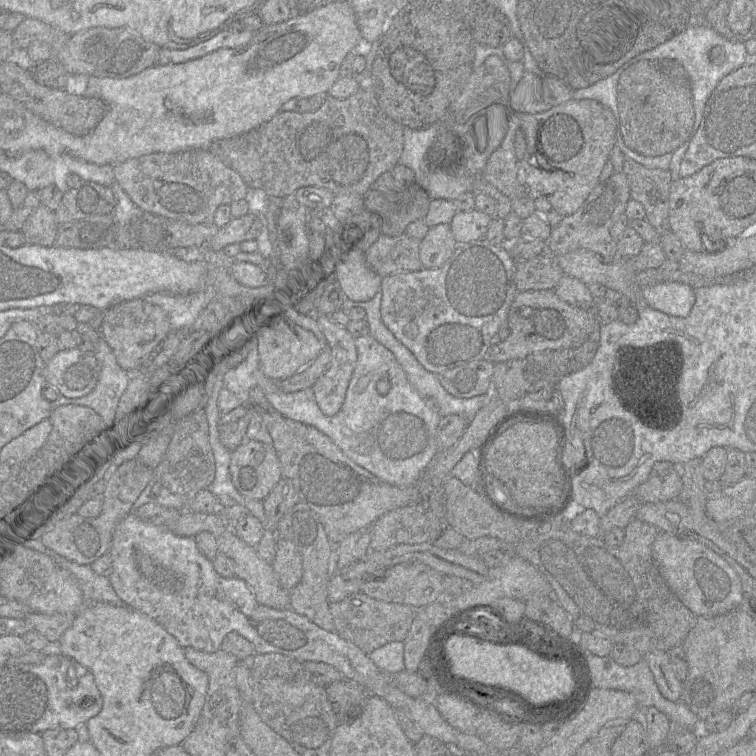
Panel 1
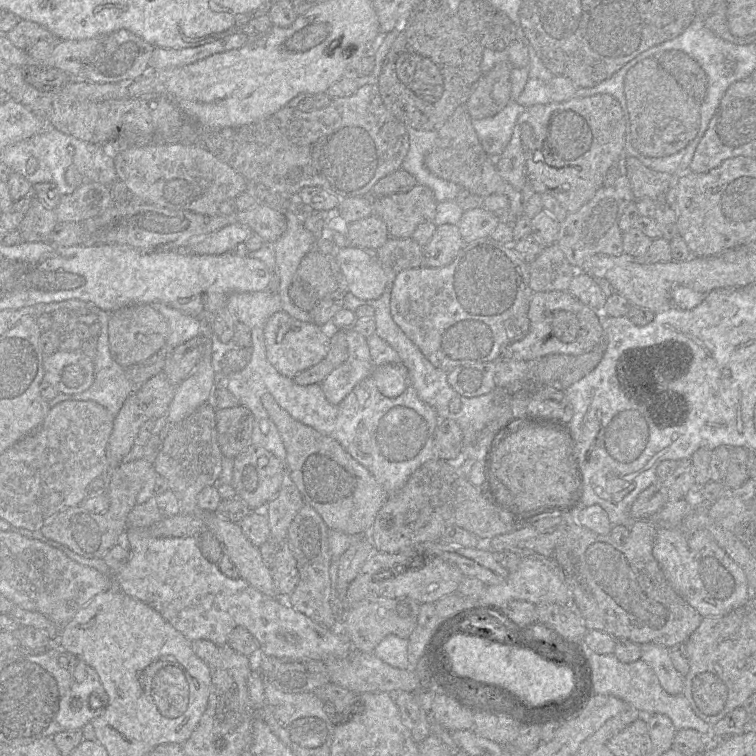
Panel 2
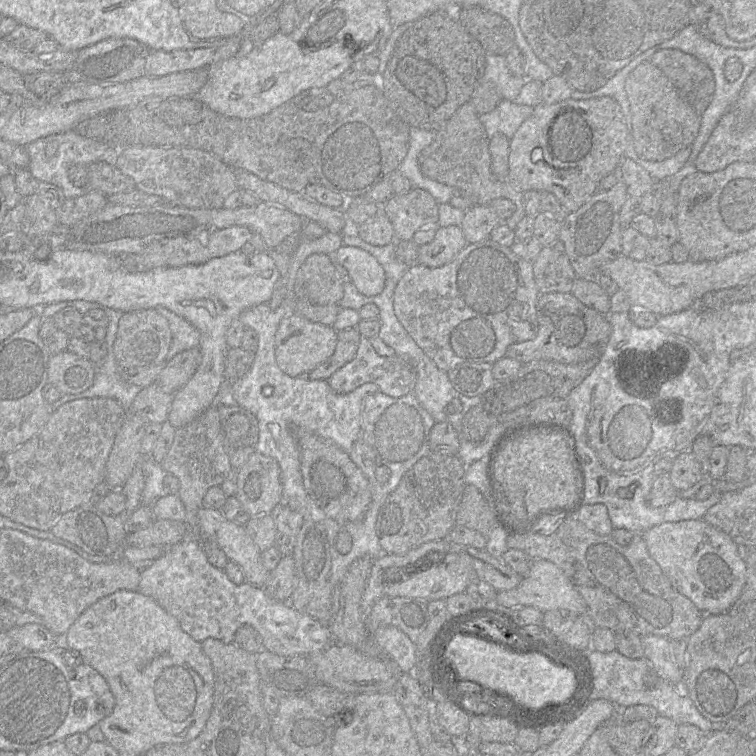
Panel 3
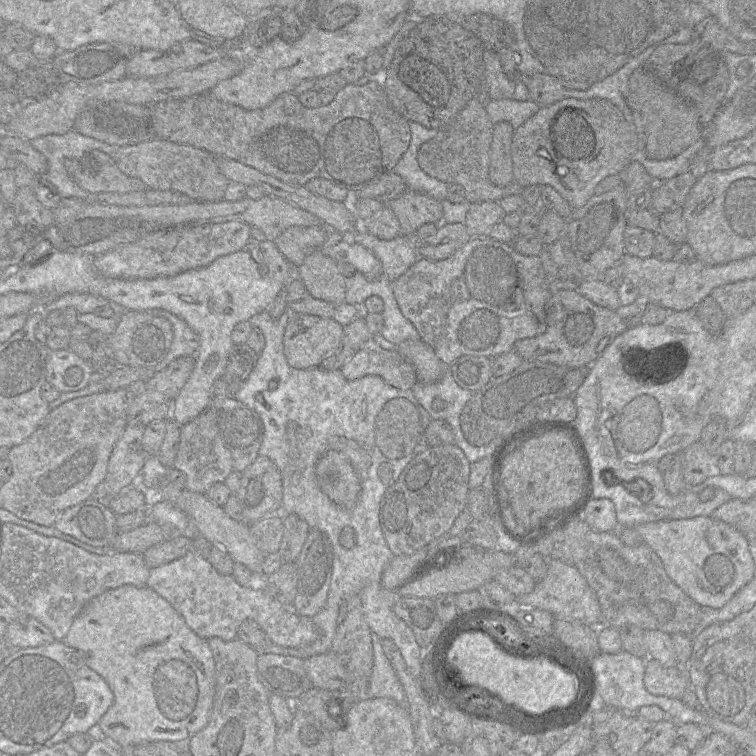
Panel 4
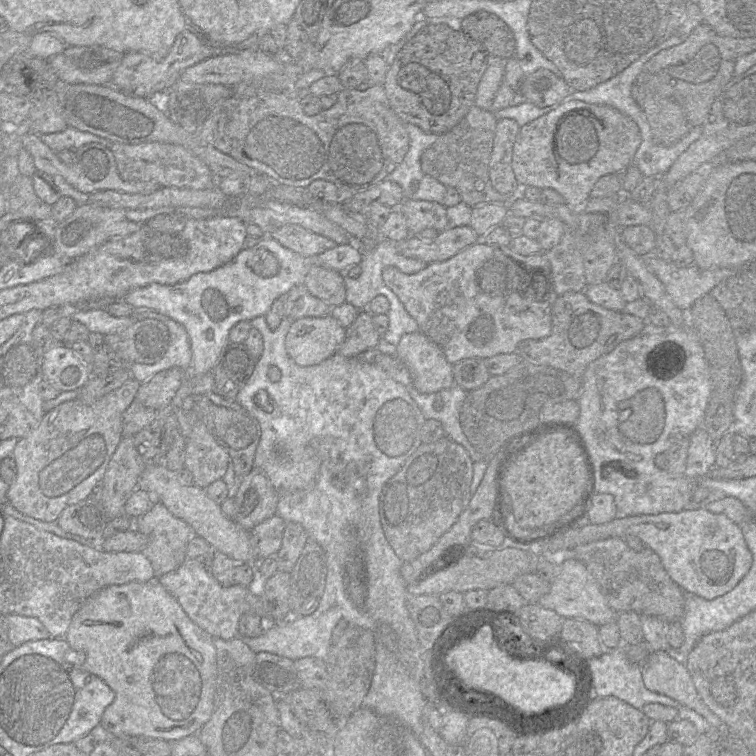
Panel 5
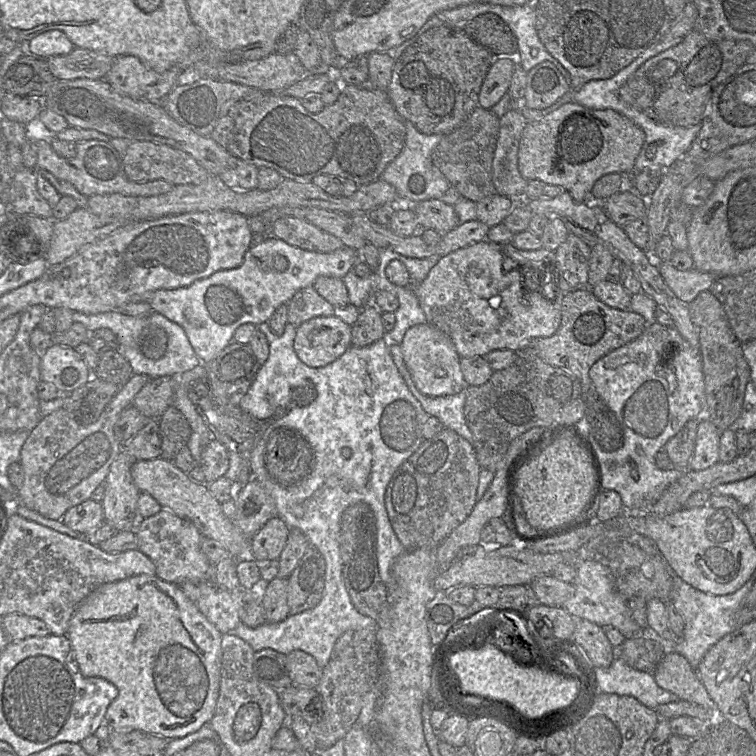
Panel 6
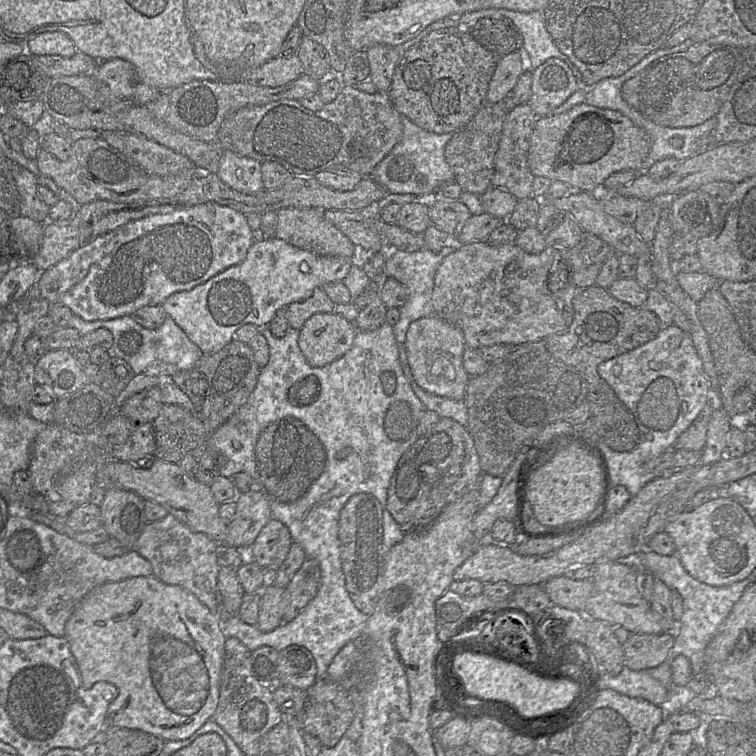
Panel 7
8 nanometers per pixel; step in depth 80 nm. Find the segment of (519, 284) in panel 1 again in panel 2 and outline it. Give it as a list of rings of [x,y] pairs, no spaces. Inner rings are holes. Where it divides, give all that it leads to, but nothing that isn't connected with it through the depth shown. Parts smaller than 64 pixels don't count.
[[[552,244],[529,264],[529,287],[533,293],[566,292],[576,272],[559,246]]]

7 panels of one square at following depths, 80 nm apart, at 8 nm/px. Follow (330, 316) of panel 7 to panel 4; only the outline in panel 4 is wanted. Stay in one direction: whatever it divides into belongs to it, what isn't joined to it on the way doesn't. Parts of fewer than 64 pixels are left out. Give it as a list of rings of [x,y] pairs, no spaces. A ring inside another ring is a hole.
[[[291,314],[283,335],[287,363],[300,370],[318,367],[338,348],[343,331],[333,318]]]

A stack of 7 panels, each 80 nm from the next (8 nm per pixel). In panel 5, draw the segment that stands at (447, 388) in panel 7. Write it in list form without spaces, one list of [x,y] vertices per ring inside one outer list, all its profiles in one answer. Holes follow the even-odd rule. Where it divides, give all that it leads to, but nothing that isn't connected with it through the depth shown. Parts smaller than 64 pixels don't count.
[[[420,331],[402,336],[397,345],[396,356],[409,369],[412,385],[420,393],[435,393],[455,385],[452,365],[446,360],[443,350]]]

